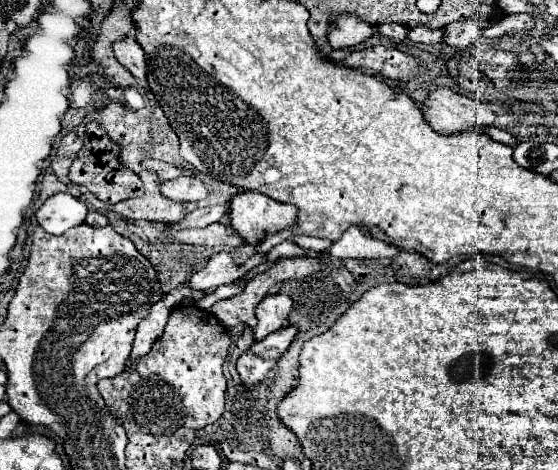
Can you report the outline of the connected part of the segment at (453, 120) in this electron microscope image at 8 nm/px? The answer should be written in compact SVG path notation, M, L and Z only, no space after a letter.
M450 88L434 90L420 110L426 122L440 134L460 134L474 128L486 130L496 120L488 104L460 96Z

